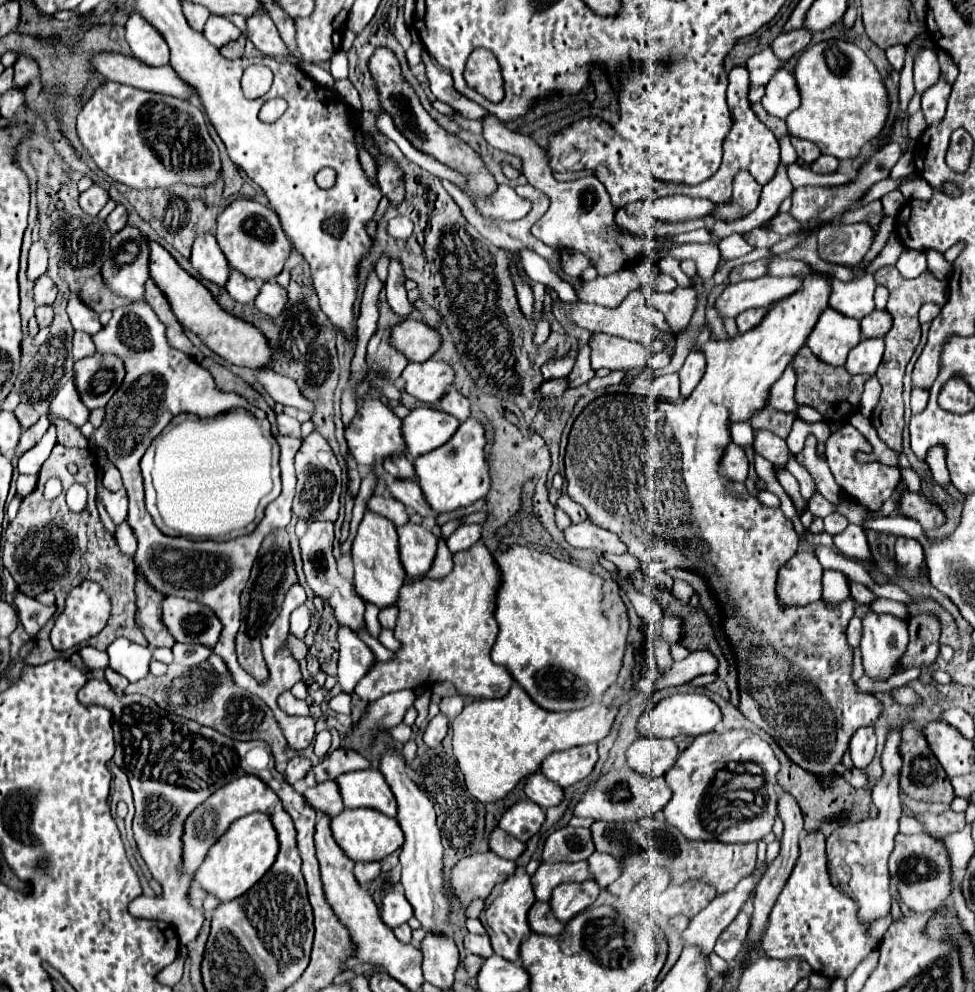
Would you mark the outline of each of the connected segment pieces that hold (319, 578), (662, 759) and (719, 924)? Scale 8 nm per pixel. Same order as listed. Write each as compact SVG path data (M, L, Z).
M314 521L310 523L306 535L300 539L300 547L302 547L302 561L304 561L304 573L306 573L306 581L312 587L312 591L322 597L324 601L328 601L334 607L336 619L350 627L352 631L360 631L366 627L364 621L364 611L366 605L364 601L356 595L352 583L348 579L344 579L338 571L336 571L336 561L332 557L332 541L334 541L334 523L330 521Z
M640 737L630 745L626 757L634 771L648 777L662 777L674 765L678 753L678 745L670 739Z
M760 841L760 843L758 843L758 861L756 861L756 869L754 869L754 873L748 875L746 879L742 879L734 889L716 895L716 897L708 903L708 907L704 907L704 911L700 911L696 917L692 917L688 929L682 933L686 945L698 945L704 953L712 953L714 943L716 943L716 939L720 937L720 933L724 931L724 927L728 927L728 925L732 923L732 919L740 913L740 909L744 907L744 903L750 899L750 895L752 895L756 883L760 881L760 877L762 877L764 871L766 871L766 865L768 865L768 863L766 863L766 843Z

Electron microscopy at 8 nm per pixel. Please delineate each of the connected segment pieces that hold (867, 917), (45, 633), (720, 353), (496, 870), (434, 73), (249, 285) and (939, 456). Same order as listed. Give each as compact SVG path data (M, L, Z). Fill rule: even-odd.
M892 727L888 731L884 751L882 751L882 779L872 790L872 801L878 804L879 814L876 819L866 819L862 823L844 823L838 825L826 839L826 855L828 855L828 873L832 885L852 897L860 905L860 917L864 921L876 921L890 913L890 887L888 887L888 857L894 849L894 837L898 835L898 819L902 815L900 809L900 727Z
M56 445L52 449L52 455L46 459L46 463L40 469L40 479L38 479L36 491L30 493L28 497L24 497L16 519L10 521L10 525L4 531L2 563L10 571L14 581L18 583L20 591L28 597L36 597L38 593L44 593L44 591L54 591L56 596L56 613L34 637L34 647L26 657L28 665L42 665L42 663L48 663L56 657L70 657L72 655L72 651L56 651L50 645L50 632L54 626L55 617L64 609L66 595L70 593L70 589L74 589L76 585L80 585L86 579L98 581L104 587L104 591L110 595L110 599L116 601L116 615L112 615L112 621L94 639L90 639L88 645L96 647L100 651L106 651L108 645L118 637L126 637L138 645L146 645L146 637L142 635L140 627L134 621L134 615L136 615L136 593L134 593L136 565L134 565L134 557L124 555L118 549L114 535L110 535L100 521L96 503L94 503L96 475L98 475L96 455L90 449L68 449L64 445ZM68 463L78 465L76 475L72 475L68 471L68 467L66 467ZM50 477L60 477L64 491L72 483L84 485L90 493L88 507L80 513L72 513L66 505L64 493L52 501L44 499L44 483Z
M804 275L804 287L800 293L792 295L792 299L784 299L784 303L776 303L760 327L734 339L694 345L694 351L702 351L706 357L706 373L698 387L680 403L656 401L656 411L664 415L664 423L672 427L672 439L676 439L676 447L680 447L680 471L676 471L676 475L680 475L680 483L672 483L672 487L660 487L660 483L656 483L656 491L652 491L652 507L656 507L656 511L648 511L648 515L656 519L652 527L628 523L624 515L608 515L608 511L596 503L592 467L584 467L584 411L572 427L566 447L566 481L570 499L586 509L592 523L620 537L628 553L640 561L644 575L680 567L706 579L718 601L722 613L720 625L736 659L740 691L738 711L764 729L792 759L792 763L816 775L824 789L832 789L832 773L842 763L852 733L864 725L874 725L882 711L882 703L874 695L862 693L852 681L852 647L846 643L846 627L854 617L856 603L848 597L838 605L824 603L822 599L798 609L782 609L776 605L776 573L797 552L799 537L792 521L780 509L764 507L756 497L746 493L742 483L732 483L730 479L720 477L718 463L732 441L730 423L750 421L756 411L768 405L770 387L778 381L796 351L806 343L820 313L828 307L828 295L830 281L826 275ZM802 677L810 681L810 689L804 689Z
M494 851L470 855L462 859L452 871L452 891L462 905L470 905L474 899L486 899L490 891L506 881L516 869L514 861L498 857Z
M422 49L422 63L426 65L426 75L428 75L428 83L430 83L430 91L434 93L434 97L446 105L450 105L454 111L458 111L462 117L470 119L470 101L460 95L454 87L452 87L452 77L448 75L448 71L438 69L432 63L432 57L426 53L426 49Z
M230 271L230 277L226 281L226 291L232 295L232 299L240 301L240 303L248 303L254 301L260 287L254 279L248 279L246 275L242 275L240 271Z
M934 447L928 453L926 463L928 463L928 467L930 467L932 477L936 479L936 483L940 483L940 487L946 491L948 485L950 485L950 479L948 479L948 469L946 469L946 463L944 463L944 449L942 447Z

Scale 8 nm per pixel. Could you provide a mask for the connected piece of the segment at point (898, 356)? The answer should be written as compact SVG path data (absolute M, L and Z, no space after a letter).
M886 265L880 267L876 271L876 283L884 285L890 291L890 299L888 299L888 313L894 317L894 325L888 331L888 335L884 337L886 341L886 351L884 351L884 359L876 371L876 379L882 385L882 395L880 401L872 413L872 425L876 427L880 439L894 451L898 453L903 451L903 430L904 430L904 403L903 403L903 378L906 365L910 361L910 357L914 355L914 349L920 341L920 323L918 323L918 309L927 302L935 302L940 307L948 301L948 282L934 279L932 273L924 273L916 279L904 279L894 265Z

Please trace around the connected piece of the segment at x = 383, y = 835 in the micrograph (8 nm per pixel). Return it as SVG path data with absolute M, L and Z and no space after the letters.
M344 809L340 815L332 817L332 833L336 843L354 862L381 861L386 855L400 849L404 843L404 833L398 821L378 813L376 809Z

